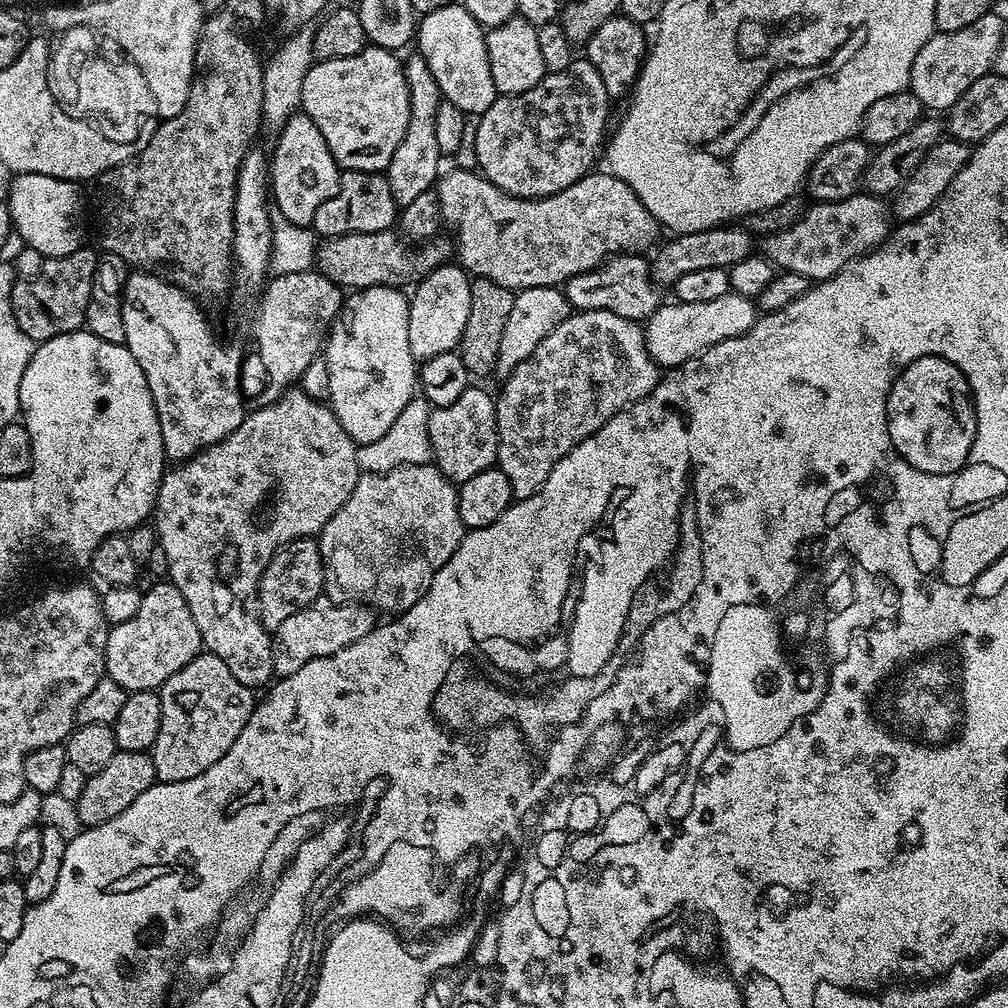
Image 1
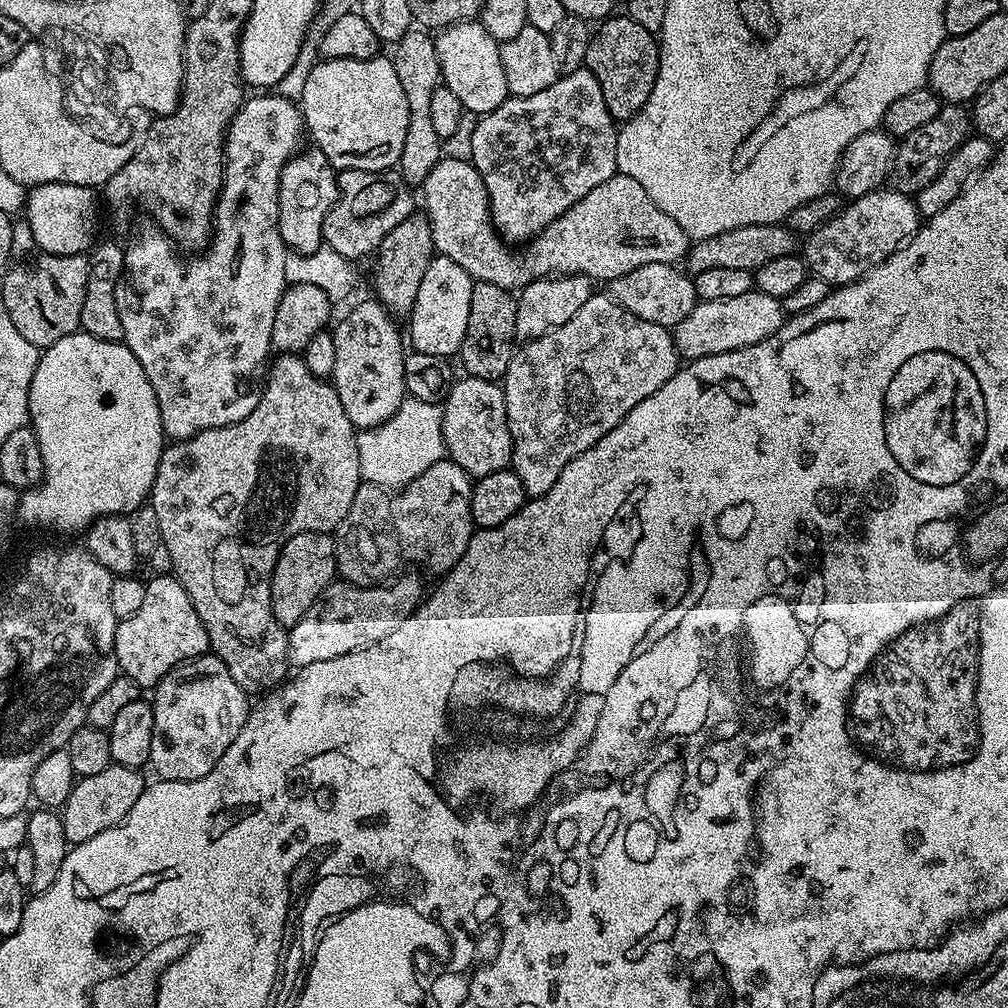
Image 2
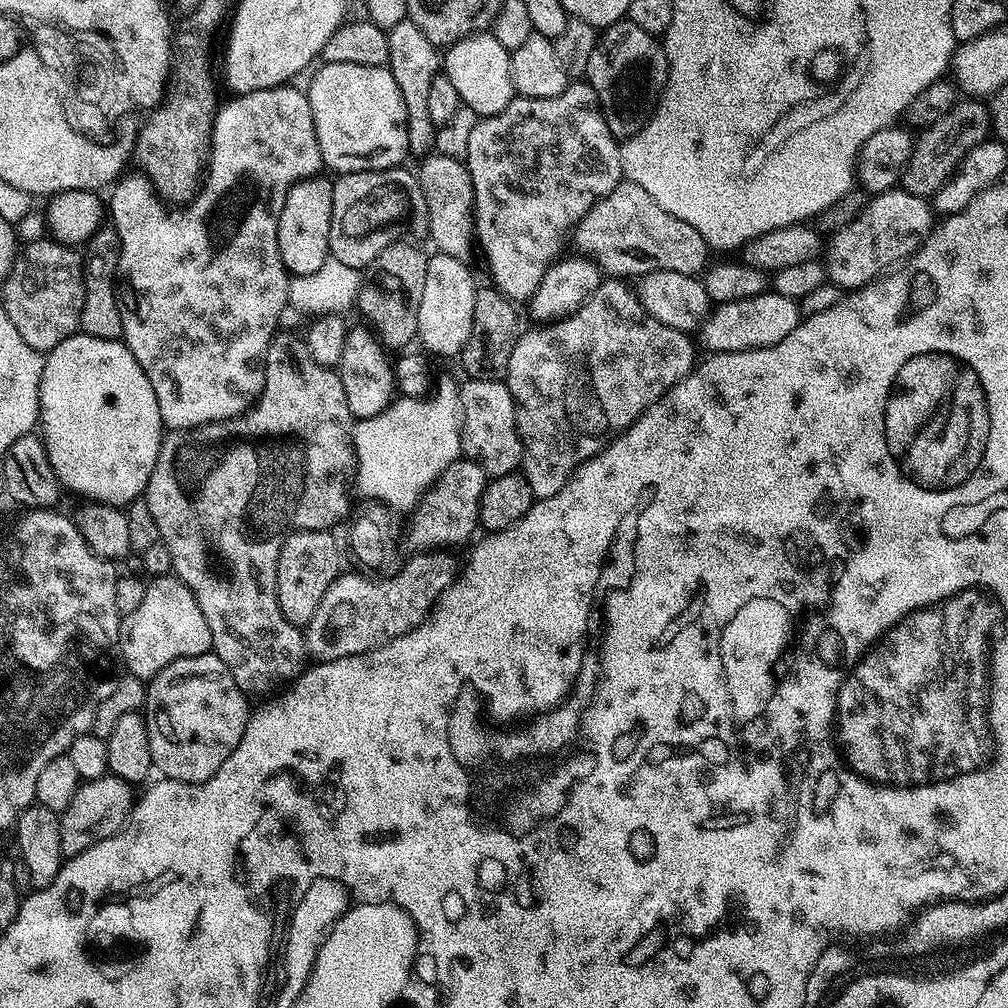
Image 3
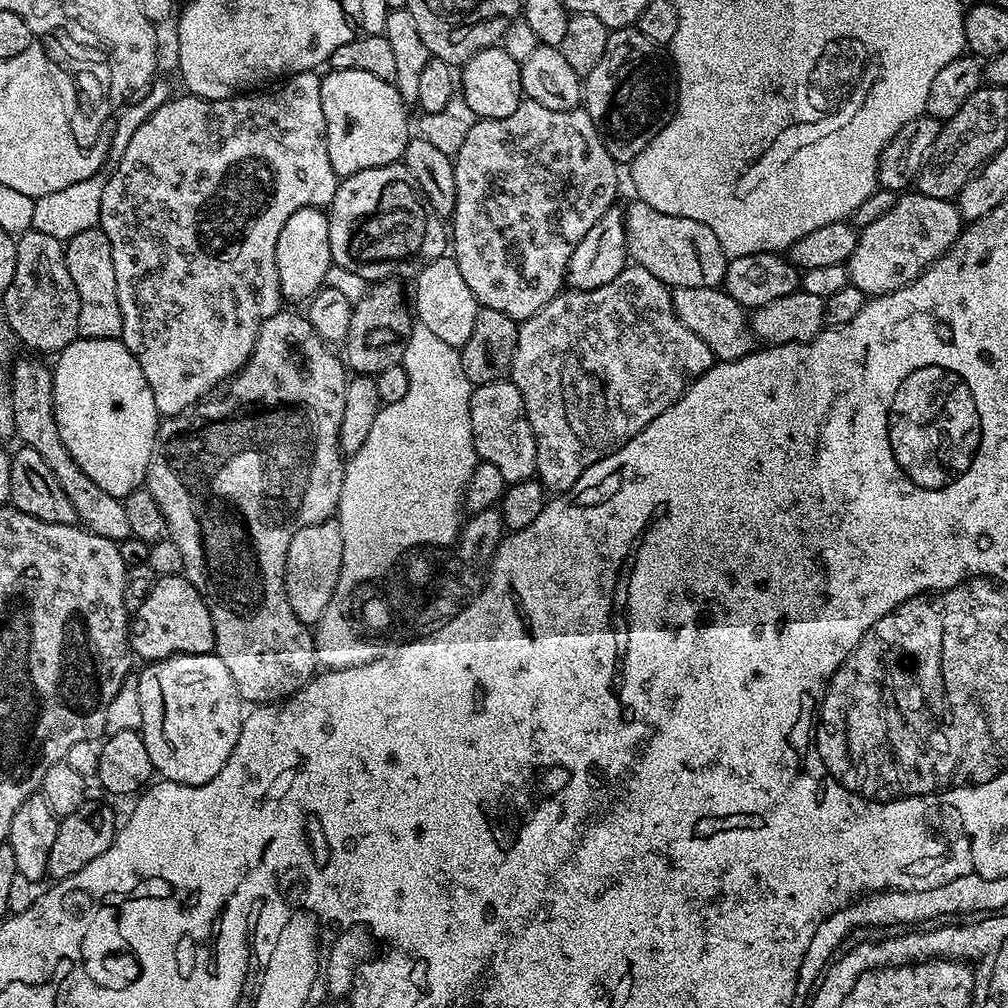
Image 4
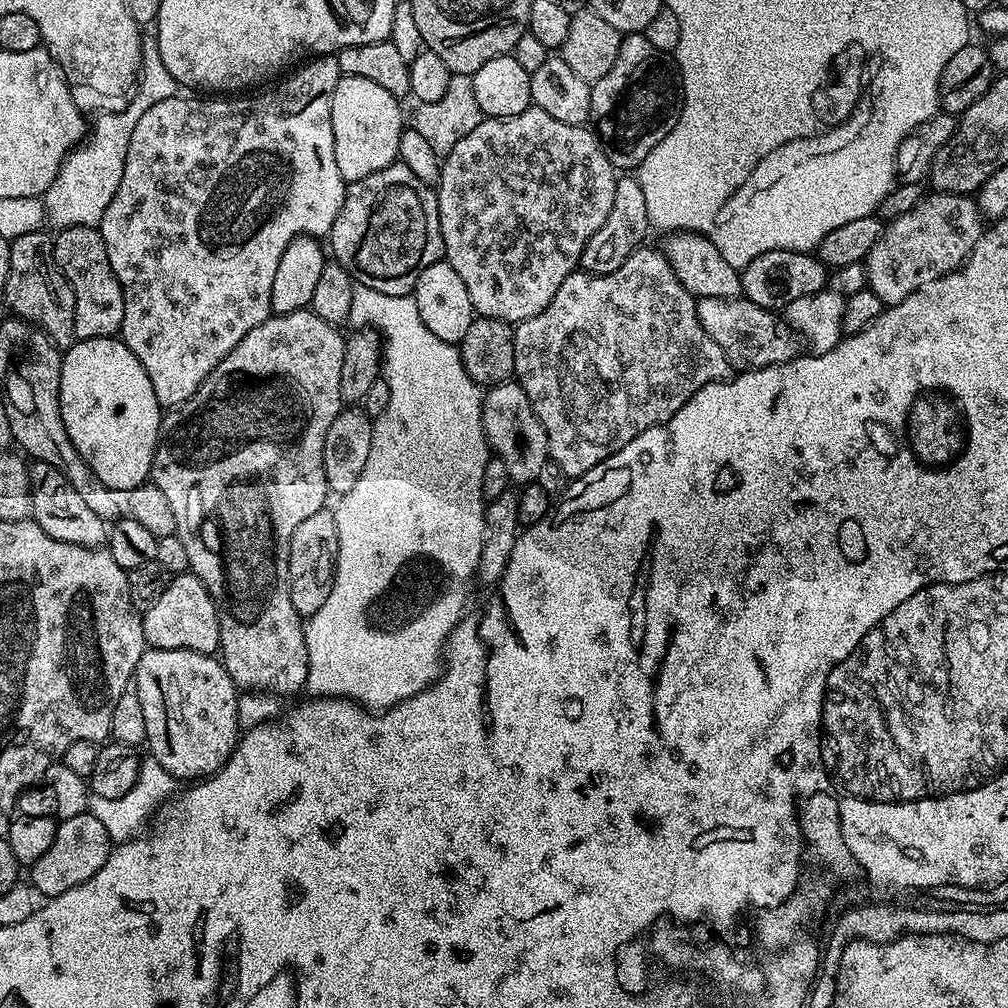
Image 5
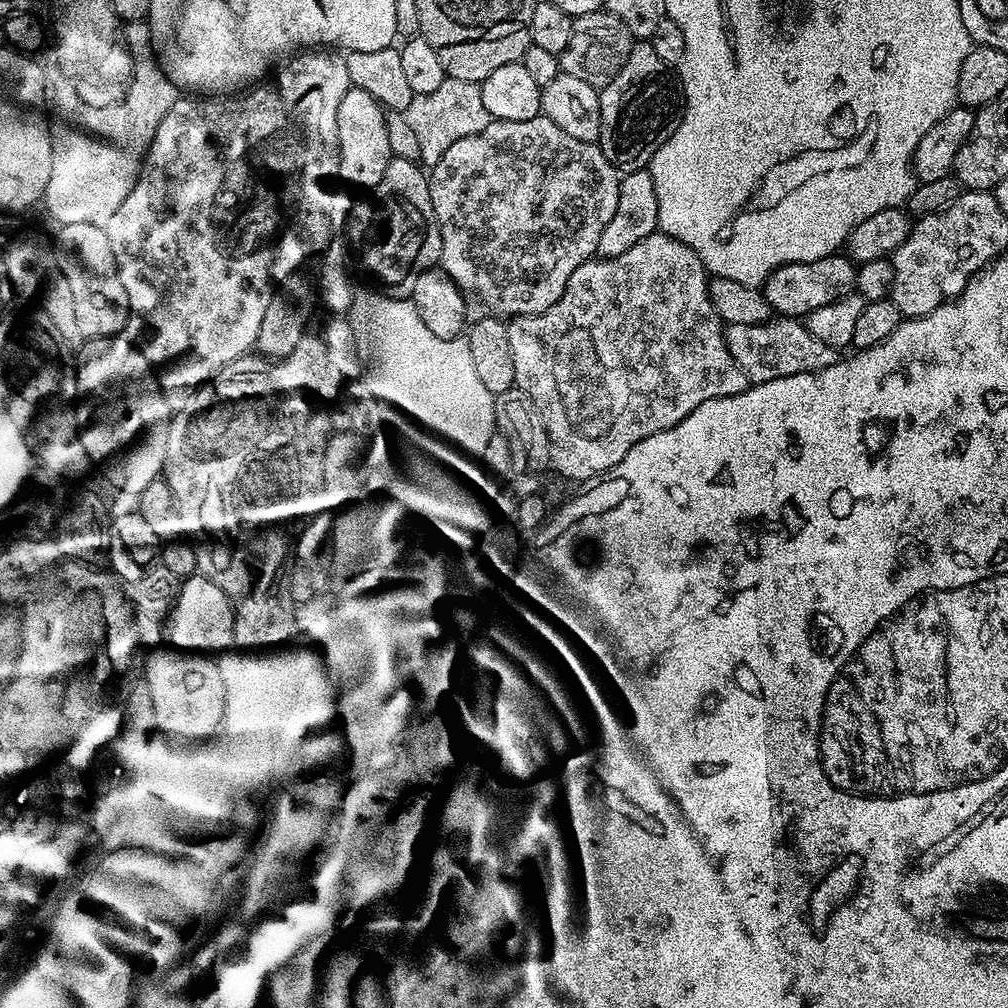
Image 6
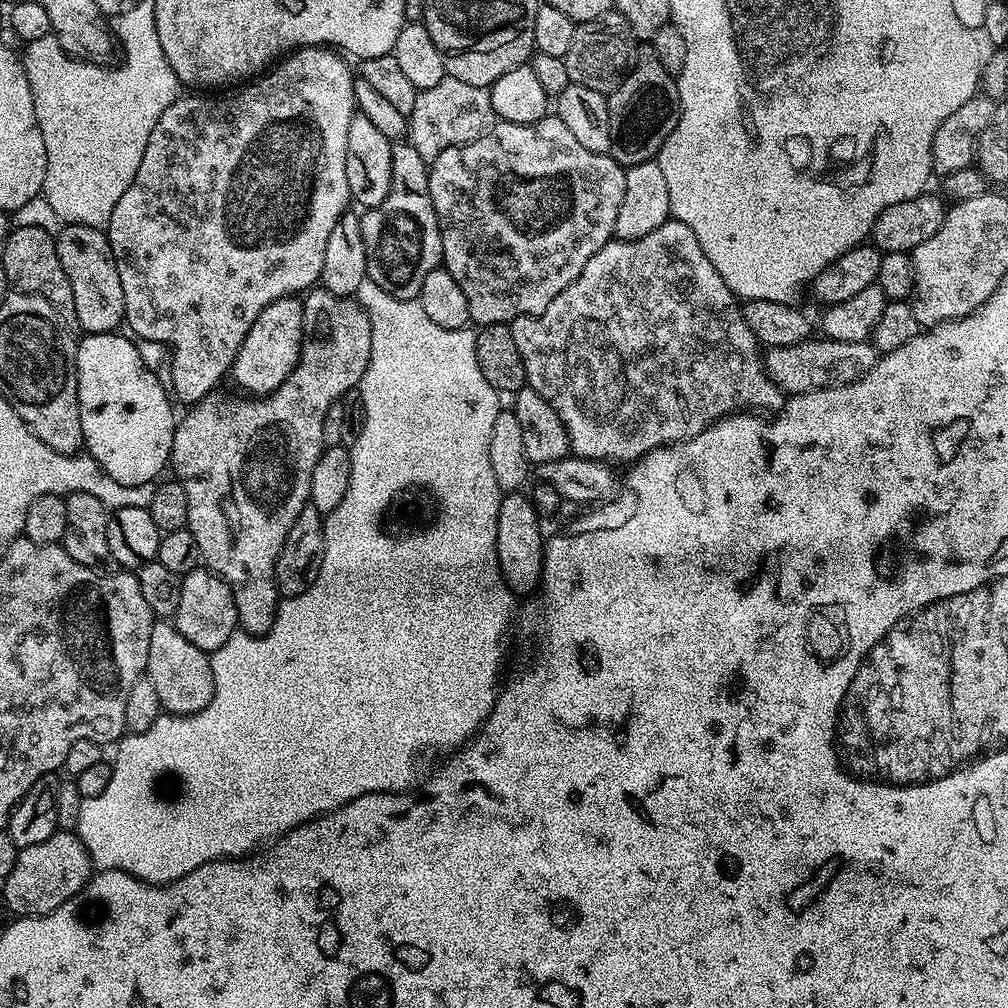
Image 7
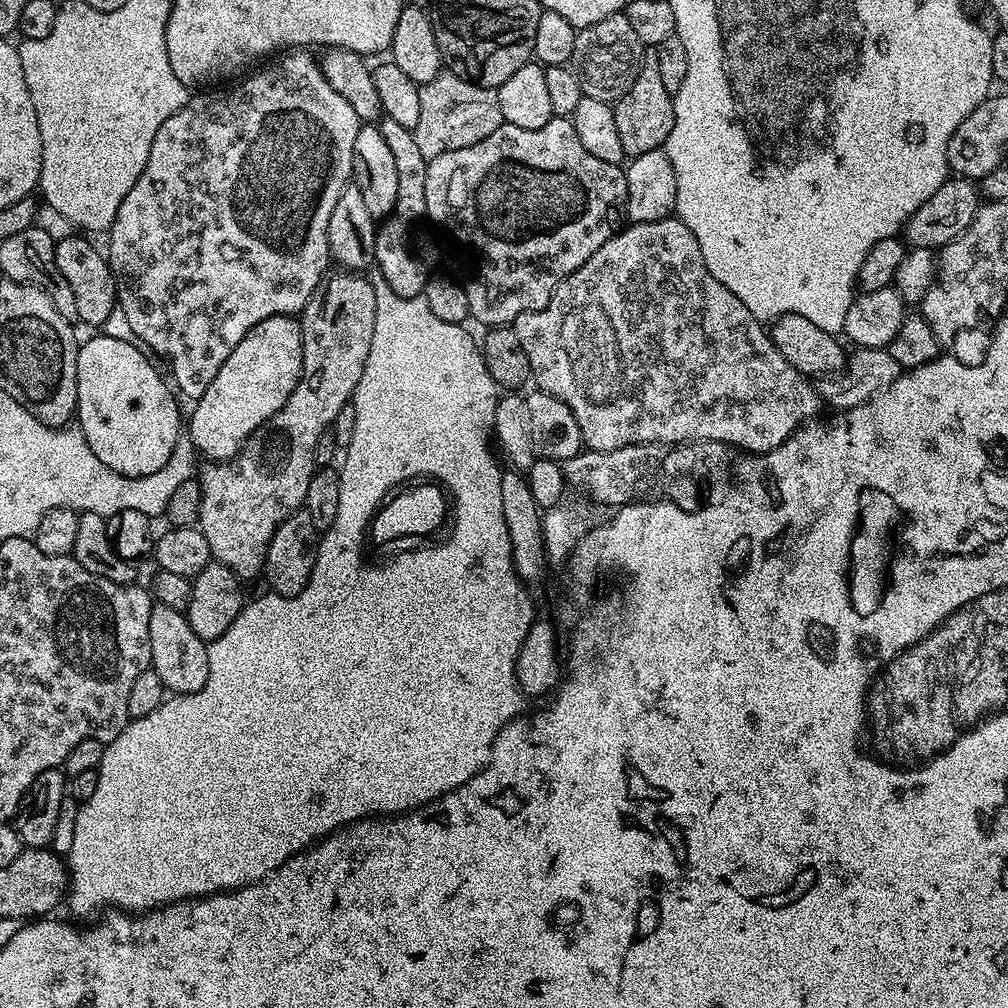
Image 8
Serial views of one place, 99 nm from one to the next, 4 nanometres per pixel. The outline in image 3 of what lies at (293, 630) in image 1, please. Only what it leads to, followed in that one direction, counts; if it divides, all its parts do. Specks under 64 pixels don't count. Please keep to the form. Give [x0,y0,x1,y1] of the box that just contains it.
[303,550,458,661]

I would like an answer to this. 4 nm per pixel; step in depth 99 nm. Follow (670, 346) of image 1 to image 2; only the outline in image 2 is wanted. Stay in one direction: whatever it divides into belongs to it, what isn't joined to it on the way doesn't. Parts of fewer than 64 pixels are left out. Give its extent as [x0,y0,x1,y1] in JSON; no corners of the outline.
[671,290,786,362]

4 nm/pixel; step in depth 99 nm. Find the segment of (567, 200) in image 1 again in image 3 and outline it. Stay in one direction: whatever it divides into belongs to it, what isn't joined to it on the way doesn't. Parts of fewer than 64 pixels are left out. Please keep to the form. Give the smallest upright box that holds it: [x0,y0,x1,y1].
[418,154,709,278]

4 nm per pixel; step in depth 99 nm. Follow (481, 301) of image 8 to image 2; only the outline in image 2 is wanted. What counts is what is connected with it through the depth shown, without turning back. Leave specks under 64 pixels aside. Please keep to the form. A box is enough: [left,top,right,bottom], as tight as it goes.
[470,67,617,246]

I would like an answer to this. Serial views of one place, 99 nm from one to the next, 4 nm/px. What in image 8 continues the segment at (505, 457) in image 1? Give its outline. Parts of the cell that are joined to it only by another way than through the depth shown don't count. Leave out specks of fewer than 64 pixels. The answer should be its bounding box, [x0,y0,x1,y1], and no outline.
[514,218,822,454]

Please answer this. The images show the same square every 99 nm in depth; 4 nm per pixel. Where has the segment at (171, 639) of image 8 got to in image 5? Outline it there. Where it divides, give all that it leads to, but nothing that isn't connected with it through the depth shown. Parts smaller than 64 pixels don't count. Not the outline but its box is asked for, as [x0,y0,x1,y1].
[134,648,242,782]

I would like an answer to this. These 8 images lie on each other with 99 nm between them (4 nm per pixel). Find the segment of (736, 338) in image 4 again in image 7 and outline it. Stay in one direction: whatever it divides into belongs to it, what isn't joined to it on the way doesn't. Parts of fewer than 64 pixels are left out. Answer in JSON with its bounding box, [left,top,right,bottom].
[763,338,878,393]

